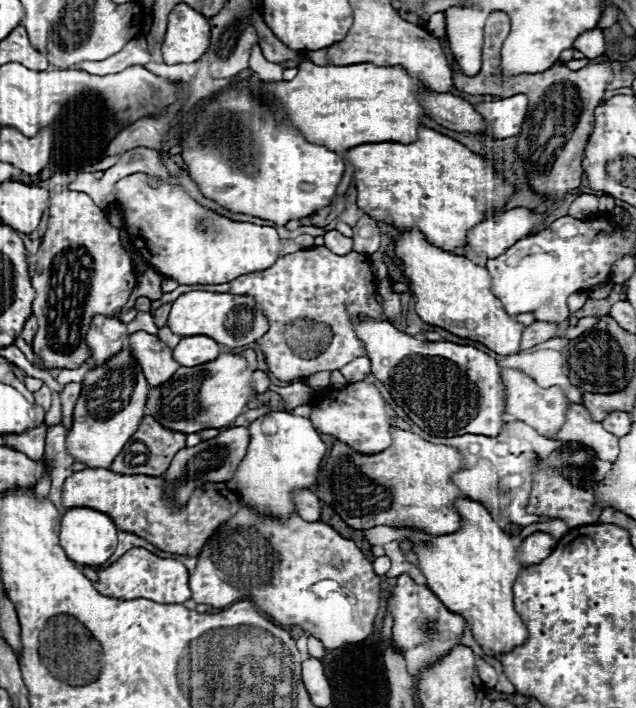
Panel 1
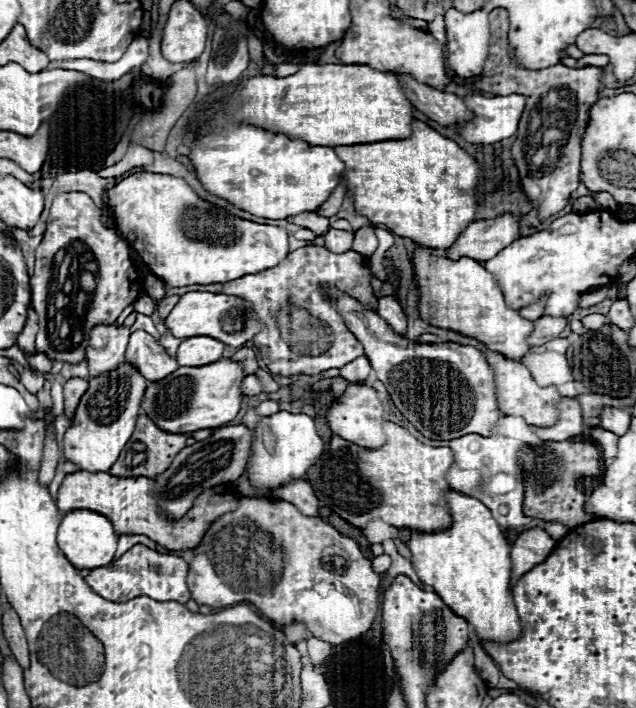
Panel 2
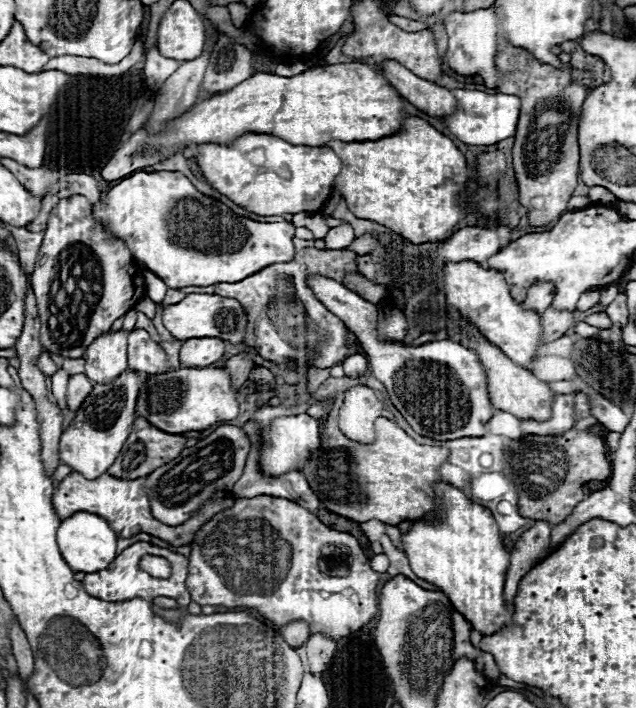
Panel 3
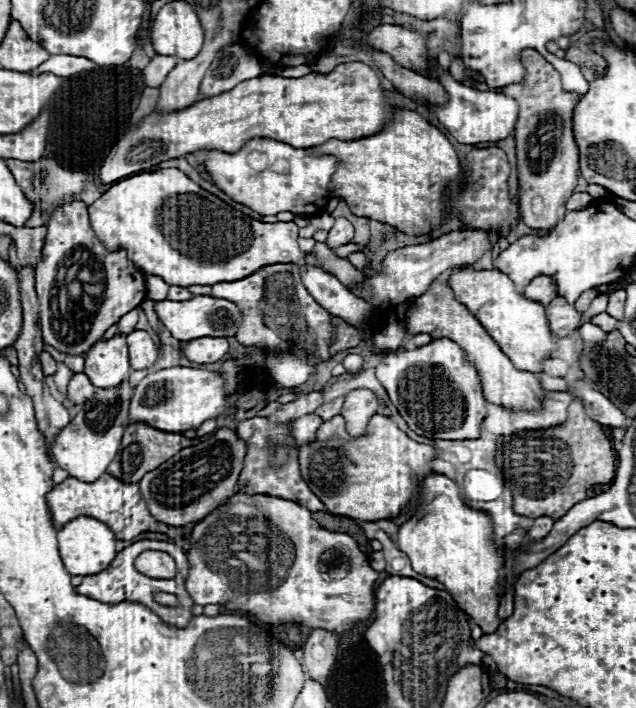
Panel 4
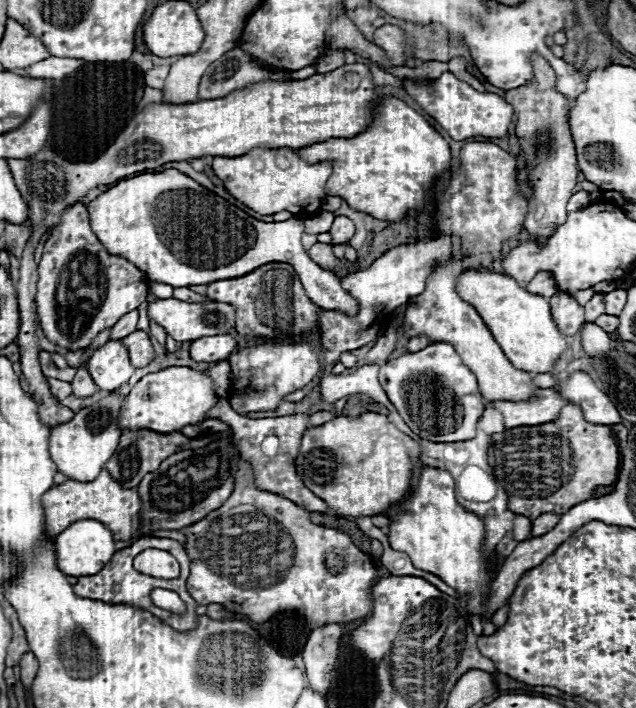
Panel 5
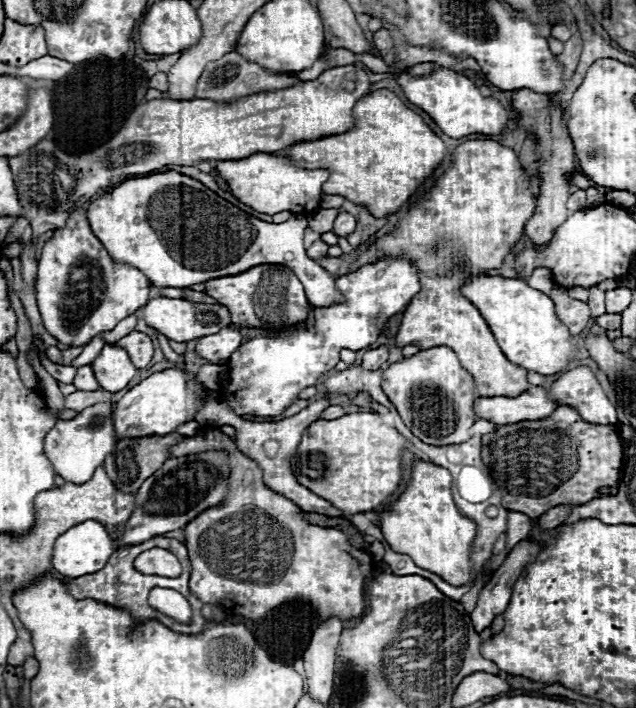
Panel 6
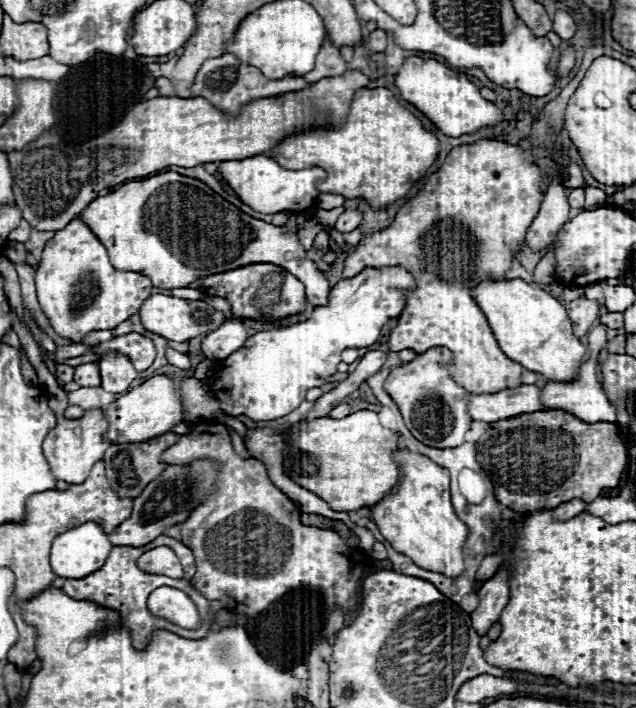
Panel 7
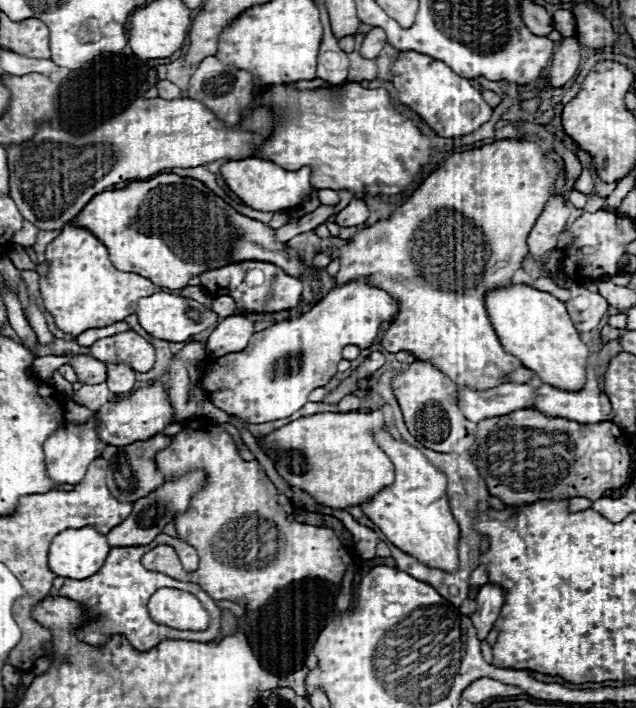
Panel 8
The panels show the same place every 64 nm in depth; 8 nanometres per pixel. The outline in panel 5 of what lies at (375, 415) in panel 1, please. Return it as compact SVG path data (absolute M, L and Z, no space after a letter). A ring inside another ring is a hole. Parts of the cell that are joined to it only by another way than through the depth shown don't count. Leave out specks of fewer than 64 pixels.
M352 394L352 396L348 398L346 406L344 406L346 416L350 416L350 418L358 418L358 416L362 416L362 414L370 412L370 410L366 408L366 402L370 402L370 404L372 404L374 400L370 400L368 396L358 396L358 394Z

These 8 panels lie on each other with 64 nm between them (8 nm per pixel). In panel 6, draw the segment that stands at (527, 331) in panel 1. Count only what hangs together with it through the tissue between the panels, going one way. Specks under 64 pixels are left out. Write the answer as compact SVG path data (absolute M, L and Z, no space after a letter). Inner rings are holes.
M554 288L550 292L550 298L556 306L556 314L558 318L568 326L572 336L578 336L580 332L584 332L590 326L590 308L586 302L580 300L572 300L566 292L566 288Z

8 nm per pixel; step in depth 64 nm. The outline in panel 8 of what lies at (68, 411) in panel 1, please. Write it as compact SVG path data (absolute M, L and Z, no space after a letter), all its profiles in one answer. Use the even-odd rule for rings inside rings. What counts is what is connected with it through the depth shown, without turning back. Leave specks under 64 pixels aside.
M68 356L76 370L78 382L82 384L102 384L106 380L106 364L92 356Z

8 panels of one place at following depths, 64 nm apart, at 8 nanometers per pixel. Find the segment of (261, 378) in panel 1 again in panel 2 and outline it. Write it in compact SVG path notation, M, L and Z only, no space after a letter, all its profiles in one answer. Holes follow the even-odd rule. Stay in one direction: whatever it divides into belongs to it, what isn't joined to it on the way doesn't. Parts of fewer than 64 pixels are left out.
M250 374L250 376L246 376L246 380L242 382L242 392L244 392L246 396L256 396L256 394L262 392L262 382L260 382L254 374Z

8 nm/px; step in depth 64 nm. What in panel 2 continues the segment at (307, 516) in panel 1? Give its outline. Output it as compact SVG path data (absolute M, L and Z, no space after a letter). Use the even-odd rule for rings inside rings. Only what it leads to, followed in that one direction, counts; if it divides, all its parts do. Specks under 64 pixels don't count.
M298 480L294 484L286 484L286 488L280 488L276 496L292 502L298 510L302 510L304 516L318 516L318 498L308 482Z

